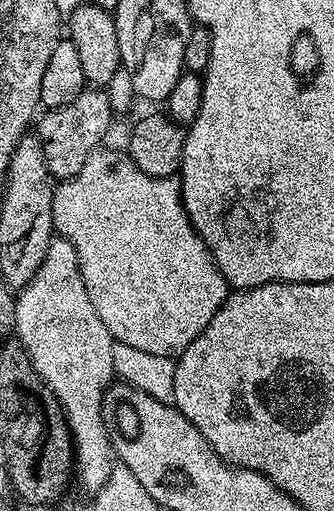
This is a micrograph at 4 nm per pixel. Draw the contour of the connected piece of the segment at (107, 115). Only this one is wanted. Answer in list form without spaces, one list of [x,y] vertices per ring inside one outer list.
[[[84,90],[77,98],[73,98],[73,102],[69,102],[69,106],[44,111],[38,117],[37,128],[39,124],[39,129],[37,129],[37,135],[39,141],[43,144],[47,171],[51,173],[56,181],[68,180],[70,176],[77,175],[81,170],[81,166],[85,166],[88,158],[102,145],[99,143],[102,142],[103,135],[111,128],[111,118],[113,119],[113,111],[110,100],[106,91],[103,90]]]

